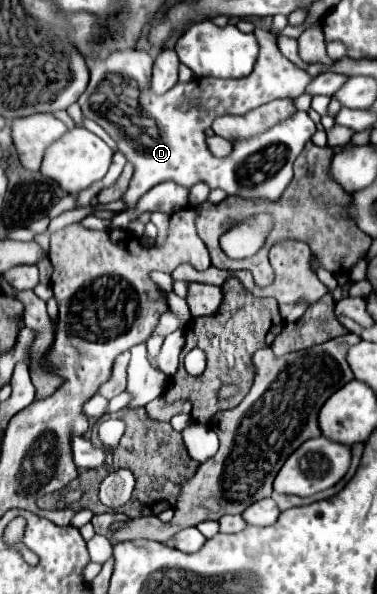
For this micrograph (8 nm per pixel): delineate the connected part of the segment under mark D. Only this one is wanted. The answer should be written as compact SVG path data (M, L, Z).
M255 29L255 35L261 51L253 72L247 77L193 78L189 83L177 83L161 97L149 89L153 59L145 51L115 51L105 61L87 61L91 81L79 97L79 105L85 117L97 121L117 141L119 151L135 167L131 185L123 195L127 207L133 207L143 193L163 181L175 181L187 189L201 181L207 183L209 189L223 189L227 195L277 201L293 179L293 163L305 143L312 140L317 146L327 145L326 132L317 130L315 133L315 125L307 112L297 111L287 121L277 123L257 137L231 141L233 151L223 159L213 157L207 151L205 130L211 127L215 117L243 115L275 99L299 97L311 81L311 75L295 67L279 53L277 39L273 35L269 43L269 31Z

